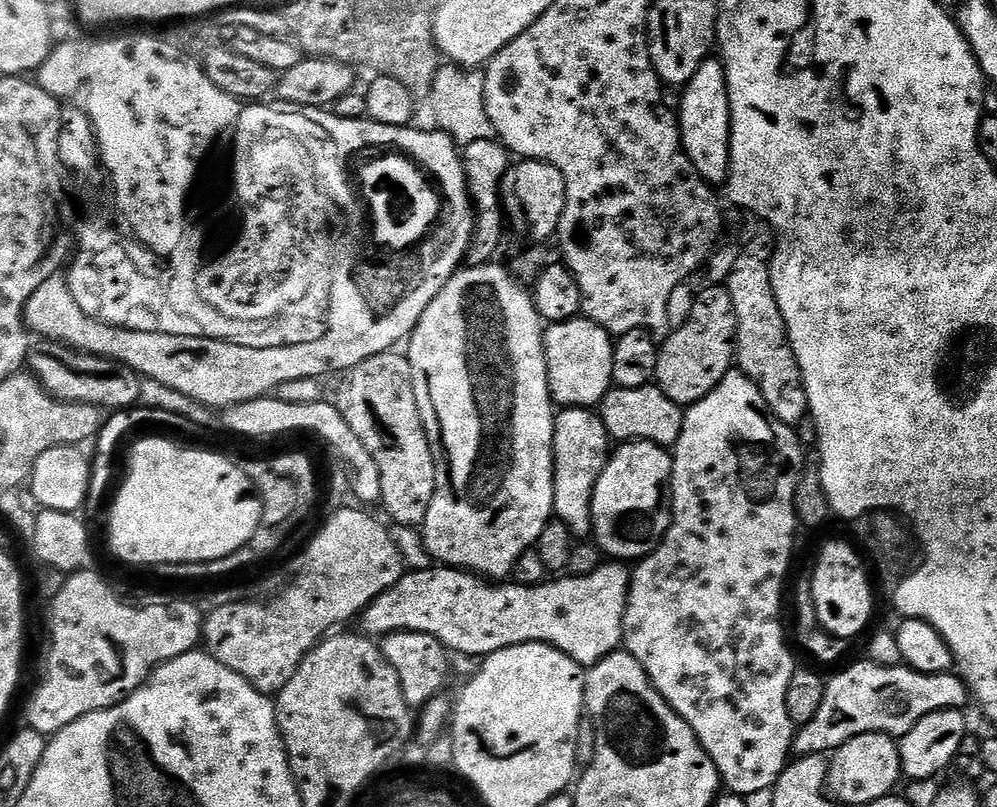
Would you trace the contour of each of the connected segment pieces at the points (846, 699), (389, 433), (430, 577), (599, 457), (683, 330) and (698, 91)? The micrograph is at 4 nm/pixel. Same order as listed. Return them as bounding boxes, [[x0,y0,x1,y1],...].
[[792,662,970,757],[334,350,436,525],[359,562,630,666],[554,408,610,538],[655,286,736,406],[678,58,732,186]]

